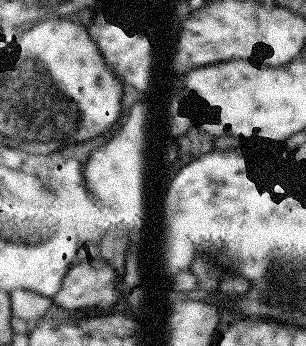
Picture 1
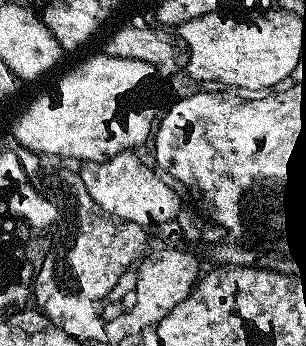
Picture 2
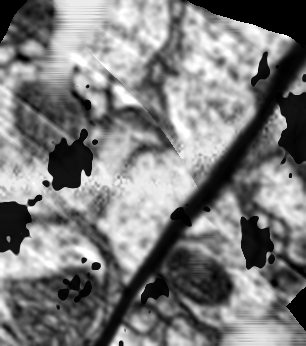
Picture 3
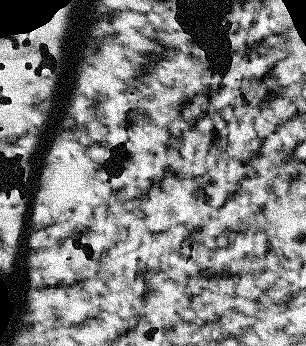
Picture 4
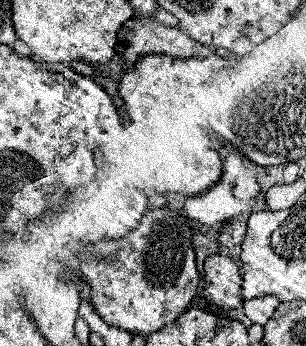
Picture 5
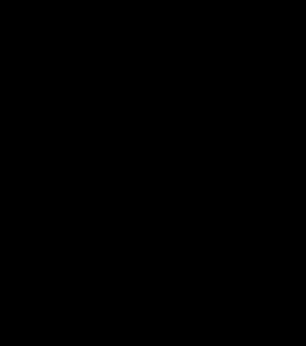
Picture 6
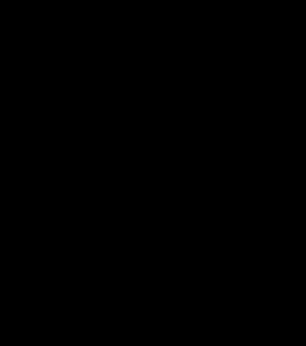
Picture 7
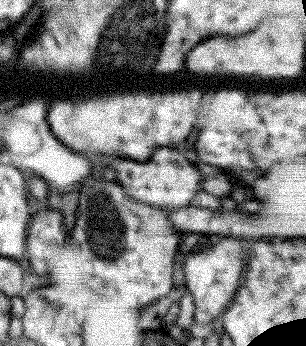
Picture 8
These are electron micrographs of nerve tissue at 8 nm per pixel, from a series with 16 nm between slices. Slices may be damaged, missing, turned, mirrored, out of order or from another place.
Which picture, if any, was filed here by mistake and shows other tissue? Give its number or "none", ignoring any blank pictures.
4

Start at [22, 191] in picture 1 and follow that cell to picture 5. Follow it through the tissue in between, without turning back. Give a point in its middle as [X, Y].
[277, 198]

